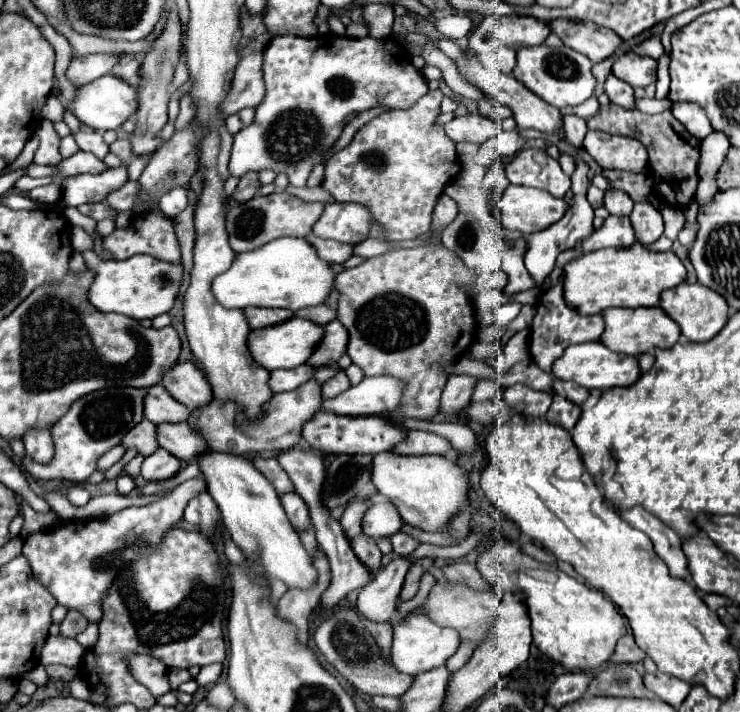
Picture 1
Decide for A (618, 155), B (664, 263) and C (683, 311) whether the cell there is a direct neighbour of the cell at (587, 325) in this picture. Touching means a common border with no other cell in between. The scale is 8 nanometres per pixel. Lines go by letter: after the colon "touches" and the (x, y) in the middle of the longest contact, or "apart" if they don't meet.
A: apart
B: touches (570, 305)
C: apart

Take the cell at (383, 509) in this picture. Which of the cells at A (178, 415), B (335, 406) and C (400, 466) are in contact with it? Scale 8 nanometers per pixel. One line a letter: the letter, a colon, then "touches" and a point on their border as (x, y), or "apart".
A: apart
B: apart
C: touches (395, 507)

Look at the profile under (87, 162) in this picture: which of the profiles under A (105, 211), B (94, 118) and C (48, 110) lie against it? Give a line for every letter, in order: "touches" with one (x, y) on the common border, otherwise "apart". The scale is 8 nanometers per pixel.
A: apart
B: apart
C: apart

